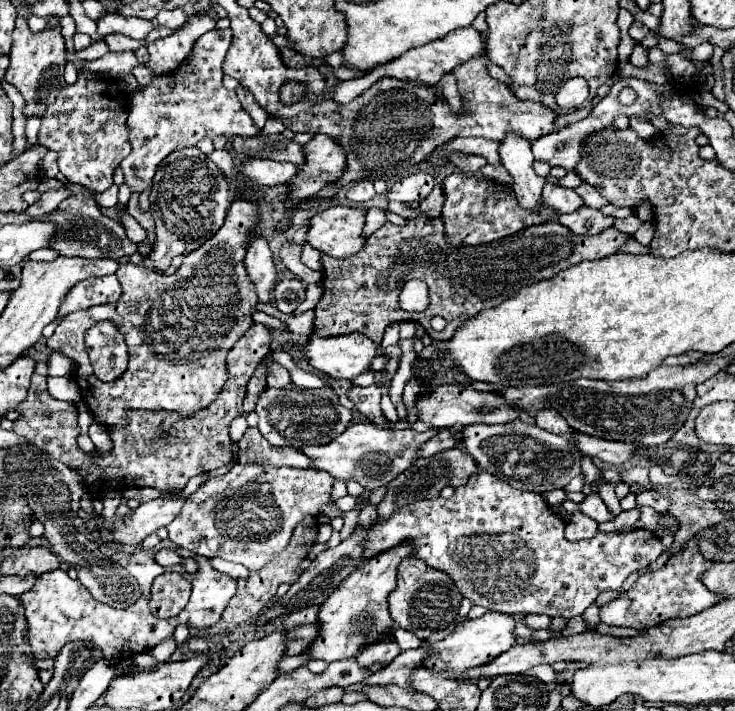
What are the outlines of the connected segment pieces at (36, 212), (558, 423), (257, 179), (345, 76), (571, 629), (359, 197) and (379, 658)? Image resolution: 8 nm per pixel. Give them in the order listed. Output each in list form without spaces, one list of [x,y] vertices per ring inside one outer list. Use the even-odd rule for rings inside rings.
[[[53,190],[53,192],[45,192],[45,194],[41,196],[41,200],[39,200],[39,202],[35,202],[35,204],[31,204],[25,212],[27,212],[27,216],[41,218],[41,216],[45,216],[45,214],[55,212],[55,210],[57,210],[57,206],[61,204],[61,200],[65,200],[67,196],[69,196],[69,192],[67,192],[67,190]]]
[[[547,408],[547,412],[539,412],[539,416],[535,416],[535,424],[547,432],[555,432],[567,438],[569,434],[569,424],[563,420],[563,416],[559,416],[557,412],[551,412],[551,408]]]
[[[249,158],[239,168],[241,174],[245,174],[251,182],[259,186],[287,184],[297,174],[297,170],[299,168],[291,162],[275,162],[275,160],[259,160],[259,158]]]
[[[340,66],[338,68],[334,68],[334,74],[341,81],[348,81],[354,78],[359,78],[364,76],[367,72],[362,72],[355,69],[349,69],[344,66]]]
[[[581,616],[571,618],[567,627],[562,631],[563,636],[575,635],[589,630],[588,625]]]
[[[359,180],[349,192],[347,192],[347,198],[353,200],[353,202],[367,202],[375,196],[375,190],[373,190],[373,182],[371,180]]]
[[[387,632],[387,636],[383,636],[383,640],[375,640],[375,644],[369,644],[367,648],[359,650],[357,662],[363,668],[367,668],[371,664],[389,664],[397,654],[399,654],[397,640],[395,640],[393,632]]]

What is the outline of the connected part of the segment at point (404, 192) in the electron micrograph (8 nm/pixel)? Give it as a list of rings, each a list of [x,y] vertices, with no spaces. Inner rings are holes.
[[[415,172],[403,180],[397,180],[391,190],[387,192],[389,200],[399,202],[411,202],[411,200],[423,200],[435,186],[435,180],[427,172]]]

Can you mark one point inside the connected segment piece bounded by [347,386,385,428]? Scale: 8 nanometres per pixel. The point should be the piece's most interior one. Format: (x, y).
(366, 400)

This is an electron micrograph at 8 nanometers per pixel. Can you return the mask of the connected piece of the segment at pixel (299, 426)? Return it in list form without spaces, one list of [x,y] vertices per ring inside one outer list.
[[[297,386],[267,388],[261,394],[255,410],[259,414],[257,428],[261,430],[265,440],[273,446],[305,448],[311,444],[315,446],[329,444],[351,424],[351,410],[339,404],[337,394],[333,390],[307,390]]]

